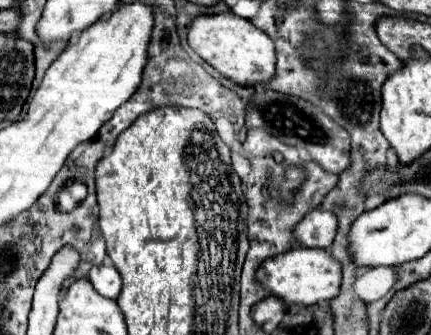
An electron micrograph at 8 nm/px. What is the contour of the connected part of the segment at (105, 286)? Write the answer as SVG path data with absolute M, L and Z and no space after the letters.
M113 264L93 266L89 272L89 280L95 290L107 298L117 298L121 292L121 276Z

